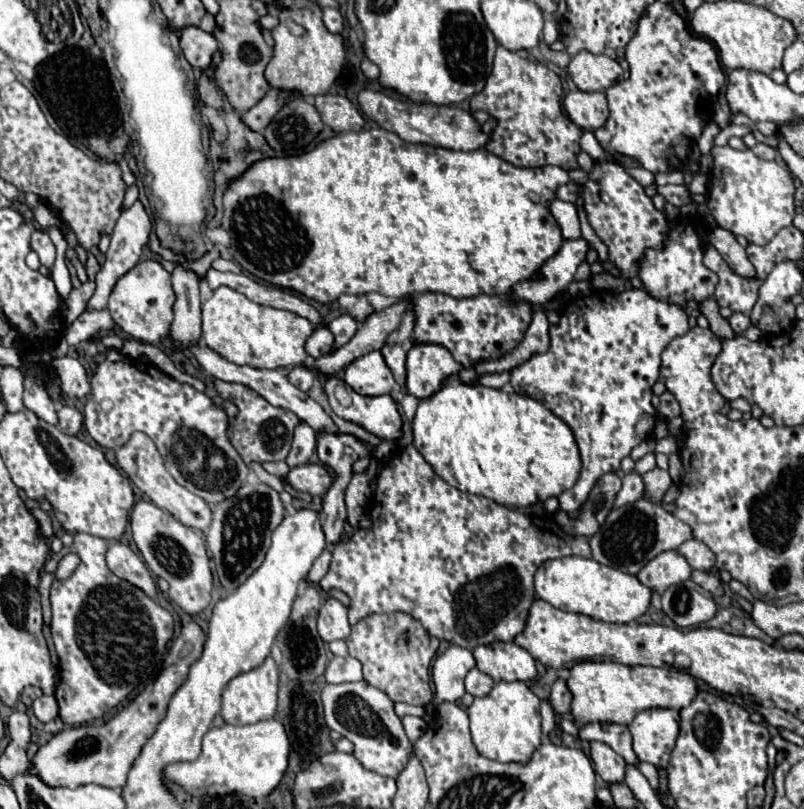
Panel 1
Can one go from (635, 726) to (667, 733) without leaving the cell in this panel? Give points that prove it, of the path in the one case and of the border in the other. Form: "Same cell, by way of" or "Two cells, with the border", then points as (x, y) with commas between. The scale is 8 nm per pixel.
Same cell, by way of (643, 729), (668, 727)

